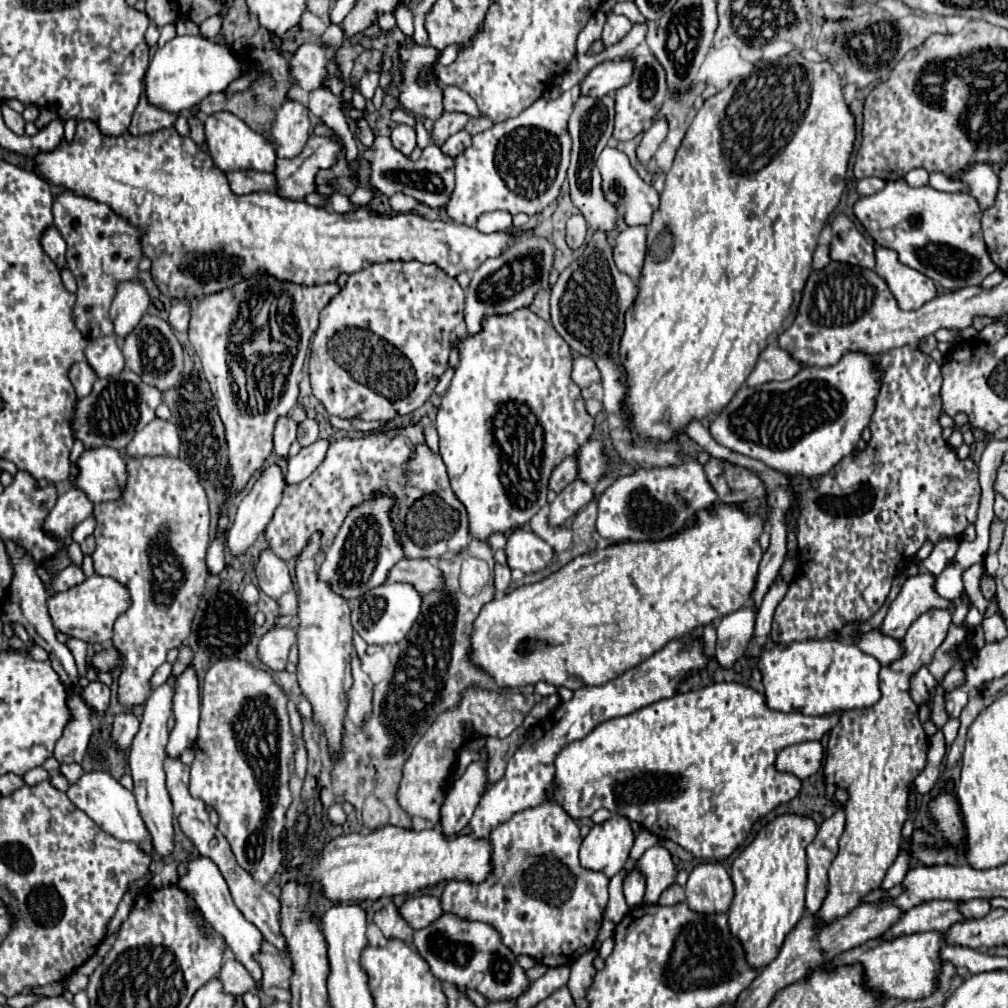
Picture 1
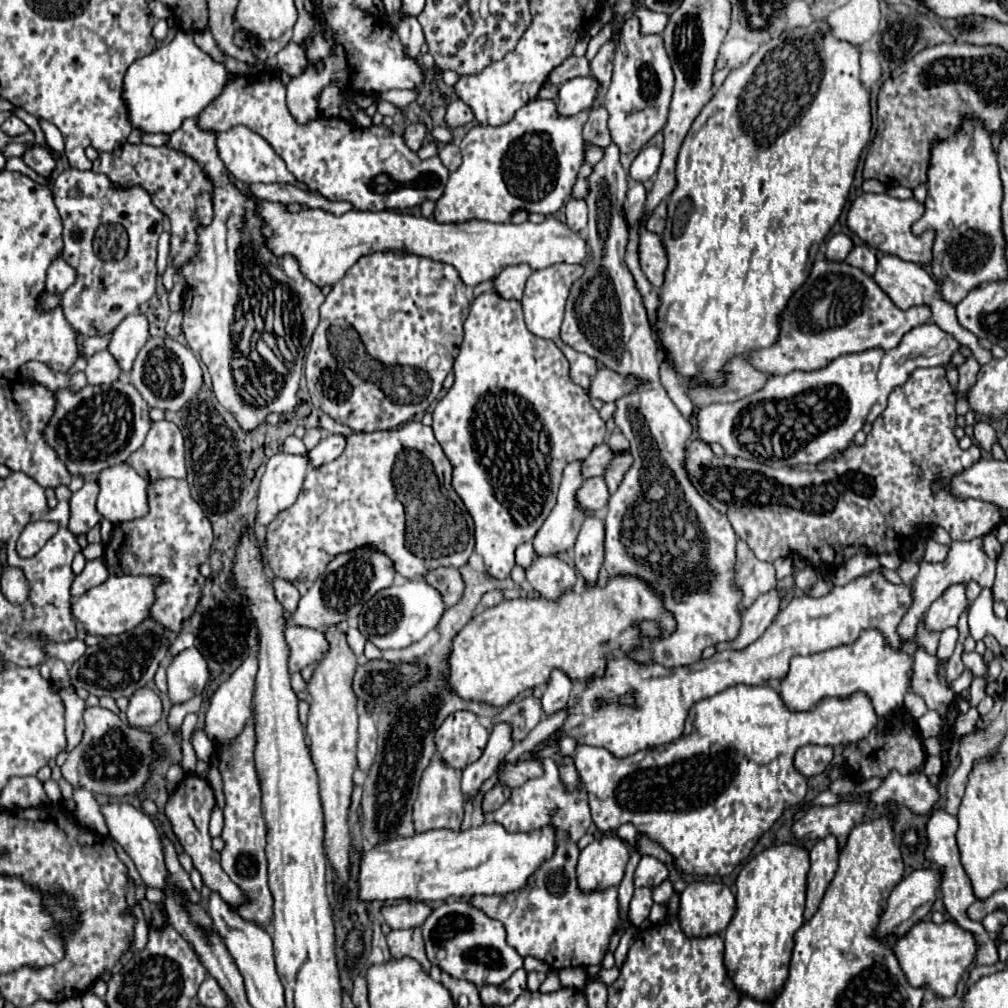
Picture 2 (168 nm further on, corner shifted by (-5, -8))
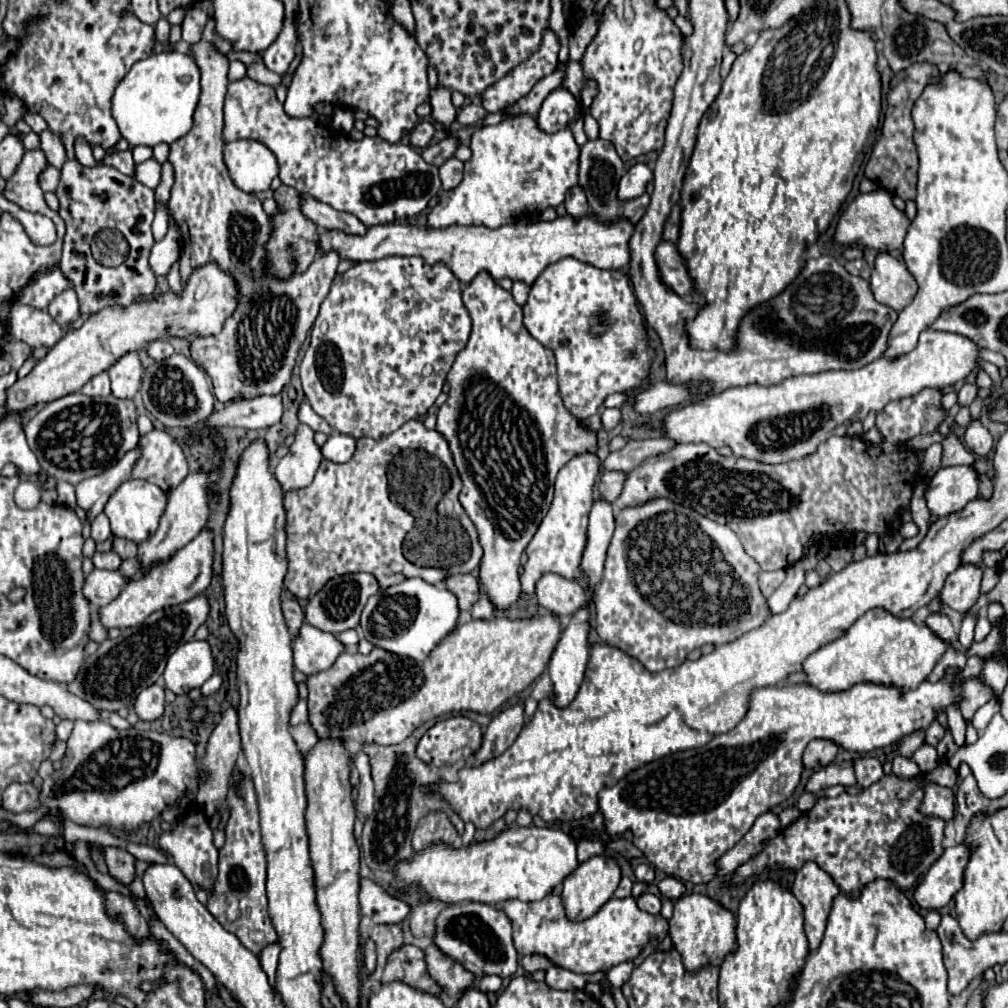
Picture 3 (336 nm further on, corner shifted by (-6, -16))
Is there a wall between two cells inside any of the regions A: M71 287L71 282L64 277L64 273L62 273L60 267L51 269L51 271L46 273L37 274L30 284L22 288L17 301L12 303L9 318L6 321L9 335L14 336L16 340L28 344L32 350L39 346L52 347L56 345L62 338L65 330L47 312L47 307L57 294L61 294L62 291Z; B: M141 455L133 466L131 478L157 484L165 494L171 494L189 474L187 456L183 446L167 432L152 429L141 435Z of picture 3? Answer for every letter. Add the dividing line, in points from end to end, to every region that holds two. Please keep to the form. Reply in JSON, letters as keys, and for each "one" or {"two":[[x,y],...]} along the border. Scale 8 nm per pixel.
{"A":{"two":[[16,301],[26,303],[31,307],[46,309]]},"B":"one"}

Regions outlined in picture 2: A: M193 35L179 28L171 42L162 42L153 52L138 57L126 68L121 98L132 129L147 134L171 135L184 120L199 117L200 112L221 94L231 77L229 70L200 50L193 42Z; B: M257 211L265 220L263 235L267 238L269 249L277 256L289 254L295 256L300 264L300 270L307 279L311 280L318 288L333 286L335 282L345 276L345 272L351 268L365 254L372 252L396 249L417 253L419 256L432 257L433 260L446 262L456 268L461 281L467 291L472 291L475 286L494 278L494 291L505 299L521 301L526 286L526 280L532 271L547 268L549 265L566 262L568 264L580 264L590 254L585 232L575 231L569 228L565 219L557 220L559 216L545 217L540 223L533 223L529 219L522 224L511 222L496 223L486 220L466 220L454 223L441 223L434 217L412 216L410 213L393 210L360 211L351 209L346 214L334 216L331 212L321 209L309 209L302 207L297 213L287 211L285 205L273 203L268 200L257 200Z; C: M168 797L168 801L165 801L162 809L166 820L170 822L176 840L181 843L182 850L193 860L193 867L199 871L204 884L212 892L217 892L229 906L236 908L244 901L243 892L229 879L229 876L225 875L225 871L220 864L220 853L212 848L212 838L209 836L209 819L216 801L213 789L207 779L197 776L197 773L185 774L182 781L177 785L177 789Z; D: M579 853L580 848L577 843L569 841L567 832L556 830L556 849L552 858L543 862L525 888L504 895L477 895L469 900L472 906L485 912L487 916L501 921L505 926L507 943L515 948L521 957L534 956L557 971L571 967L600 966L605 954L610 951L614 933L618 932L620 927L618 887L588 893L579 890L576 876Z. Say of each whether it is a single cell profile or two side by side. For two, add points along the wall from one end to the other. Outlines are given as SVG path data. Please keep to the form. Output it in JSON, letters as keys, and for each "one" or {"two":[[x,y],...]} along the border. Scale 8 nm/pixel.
{"A":"one","B":{"two":[[532,270],[524,262],[517,263],[505,267],[495,277]]},"C":"one","D":"one"}

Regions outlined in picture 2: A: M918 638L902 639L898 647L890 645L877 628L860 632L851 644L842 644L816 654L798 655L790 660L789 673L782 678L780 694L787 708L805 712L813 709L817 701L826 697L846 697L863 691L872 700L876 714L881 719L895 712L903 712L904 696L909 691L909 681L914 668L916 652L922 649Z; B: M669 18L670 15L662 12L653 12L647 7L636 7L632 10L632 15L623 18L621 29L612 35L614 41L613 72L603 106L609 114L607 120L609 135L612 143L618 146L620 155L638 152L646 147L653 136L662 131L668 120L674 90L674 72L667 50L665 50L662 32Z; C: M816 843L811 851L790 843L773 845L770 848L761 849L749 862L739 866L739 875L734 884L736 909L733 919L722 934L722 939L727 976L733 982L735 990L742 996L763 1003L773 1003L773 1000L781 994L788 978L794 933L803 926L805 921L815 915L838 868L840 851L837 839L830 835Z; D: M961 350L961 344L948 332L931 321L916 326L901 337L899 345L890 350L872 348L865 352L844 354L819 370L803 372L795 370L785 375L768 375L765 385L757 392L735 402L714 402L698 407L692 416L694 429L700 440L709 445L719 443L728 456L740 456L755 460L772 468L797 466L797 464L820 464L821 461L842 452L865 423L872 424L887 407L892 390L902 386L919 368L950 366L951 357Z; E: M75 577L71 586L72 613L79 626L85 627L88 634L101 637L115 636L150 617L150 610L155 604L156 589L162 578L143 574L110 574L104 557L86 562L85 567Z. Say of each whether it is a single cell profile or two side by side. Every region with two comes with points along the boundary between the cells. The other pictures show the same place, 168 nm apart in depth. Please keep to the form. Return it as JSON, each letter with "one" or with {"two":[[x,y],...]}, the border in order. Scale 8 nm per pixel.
{"A":"one","B":{"two":[[632,15],[638,19],[639,28],[644,33],[661,33]]},"C":{"two":[[808,851],[809,864],[806,872],[805,907],[803,911],[803,917],[806,920]]},"D":"one","E":{"two":[[110,574],[104,582],[91,587],[73,600]]}}

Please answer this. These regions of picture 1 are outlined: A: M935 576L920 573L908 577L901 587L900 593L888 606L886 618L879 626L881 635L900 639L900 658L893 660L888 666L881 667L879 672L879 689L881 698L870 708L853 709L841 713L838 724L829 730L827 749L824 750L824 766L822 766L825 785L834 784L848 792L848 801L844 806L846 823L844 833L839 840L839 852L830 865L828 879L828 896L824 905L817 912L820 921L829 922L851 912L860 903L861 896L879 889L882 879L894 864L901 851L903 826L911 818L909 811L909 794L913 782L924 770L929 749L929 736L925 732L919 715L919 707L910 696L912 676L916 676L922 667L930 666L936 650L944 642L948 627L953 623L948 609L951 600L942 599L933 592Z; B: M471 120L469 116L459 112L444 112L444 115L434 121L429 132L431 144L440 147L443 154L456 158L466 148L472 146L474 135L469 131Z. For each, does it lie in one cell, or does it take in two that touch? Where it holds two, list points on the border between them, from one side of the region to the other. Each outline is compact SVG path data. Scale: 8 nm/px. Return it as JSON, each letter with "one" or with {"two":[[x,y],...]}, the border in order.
{"A":{"two":[[947,609],[931,607],[924,611],[907,628],[900,639]]},"B":{"two":[[467,128],[453,134],[441,147]]}}

